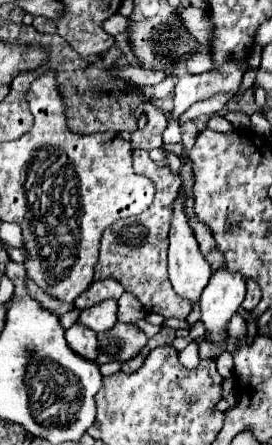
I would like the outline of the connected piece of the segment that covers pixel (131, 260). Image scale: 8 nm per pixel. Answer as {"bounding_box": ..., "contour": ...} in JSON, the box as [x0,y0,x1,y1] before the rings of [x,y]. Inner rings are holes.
{"bounding_box":[95,150,191,318],"contour":[[[133,150],[133,170],[153,180],[155,184],[153,204],[143,214],[117,220],[103,232],[101,244],[99,244],[99,262],[95,264],[95,280],[105,280],[105,278],[117,280],[125,288],[125,292],[131,292],[137,296],[137,300],[143,304],[147,312],[161,314],[165,318],[171,318],[171,316],[187,318],[191,312],[191,306],[185,298],[173,292],[173,286],[169,284],[169,278],[167,278],[167,264],[165,264],[167,244],[169,244],[167,234],[171,228],[171,214],[173,214],[171,210],[173,210],[173,200],[177,198],[177,192],[181,186],[181,178],[175,176],[169,168],[155,166],[145,150]]]}

